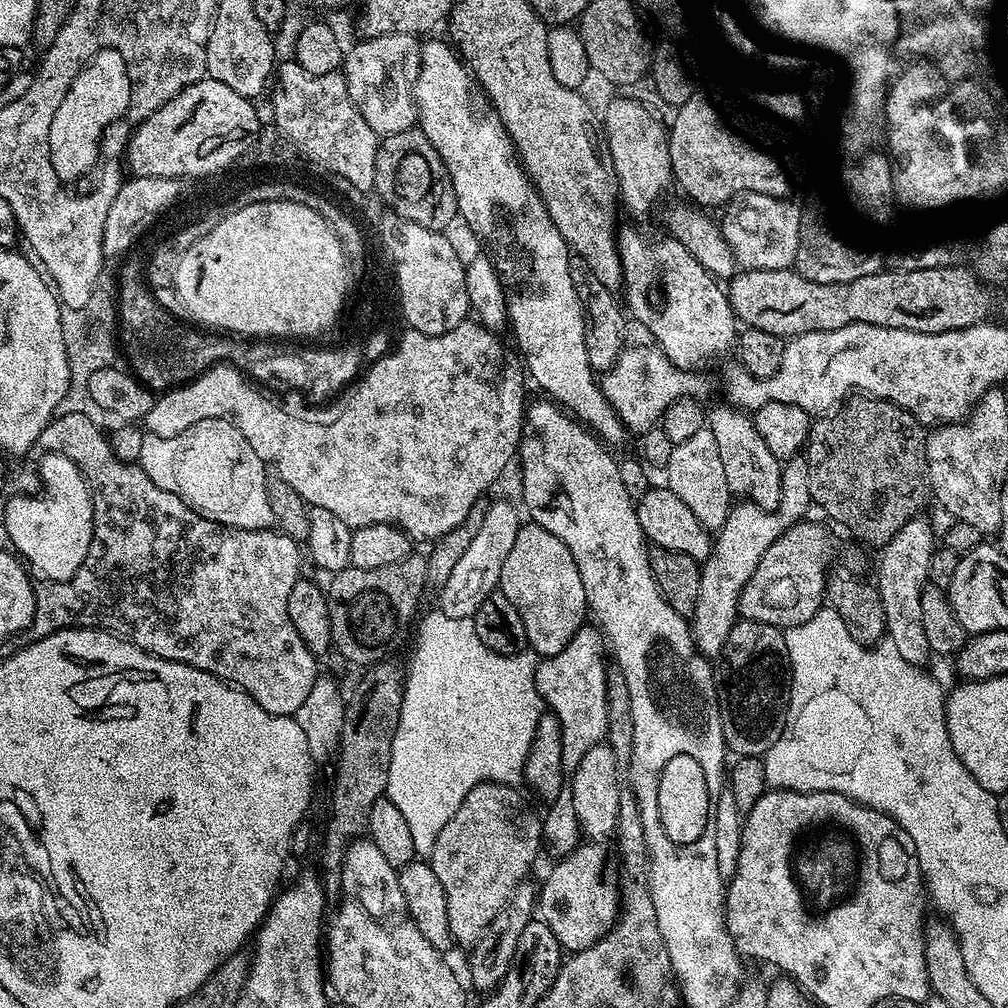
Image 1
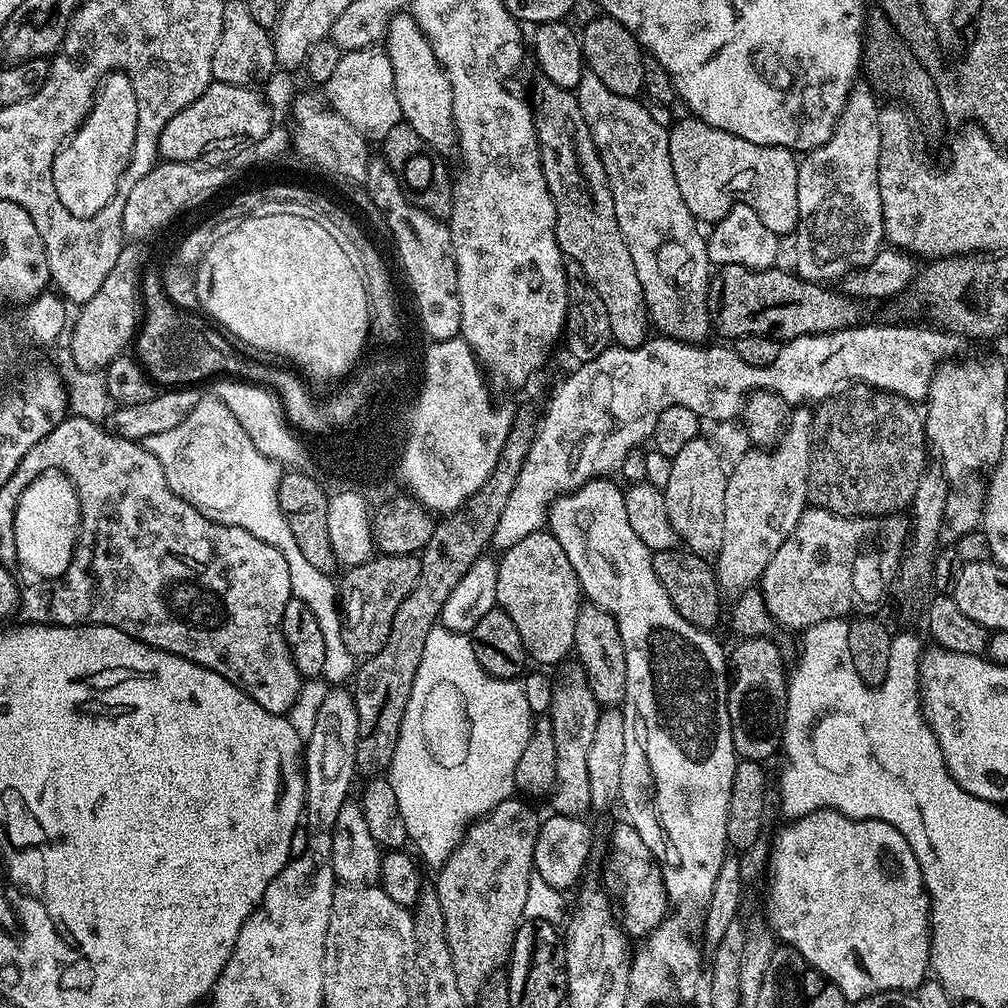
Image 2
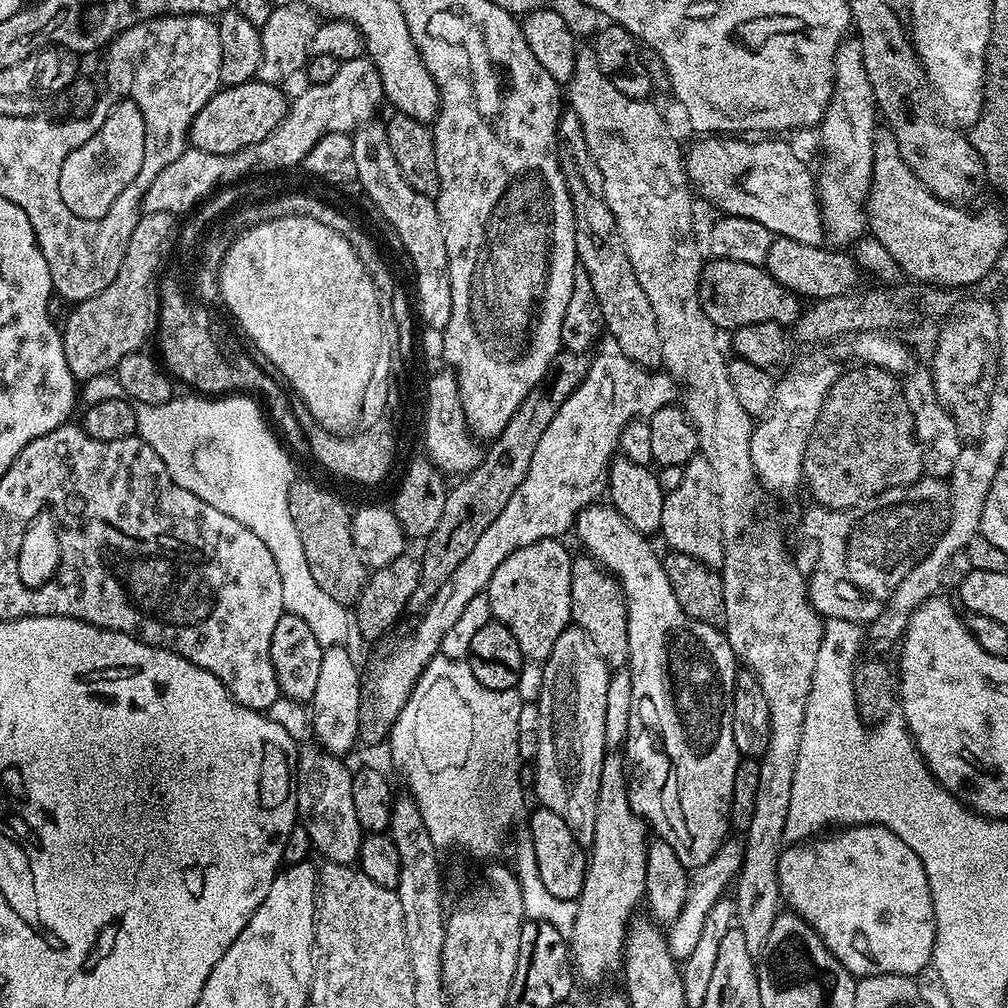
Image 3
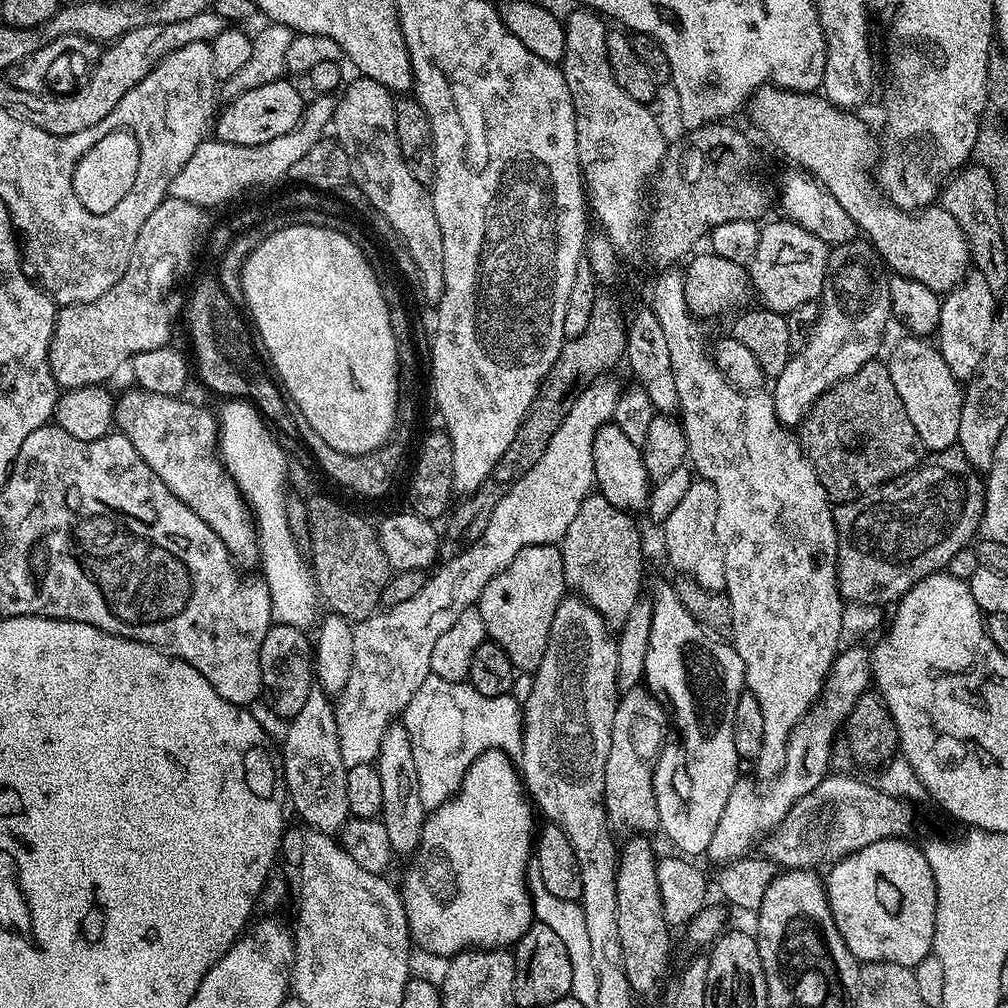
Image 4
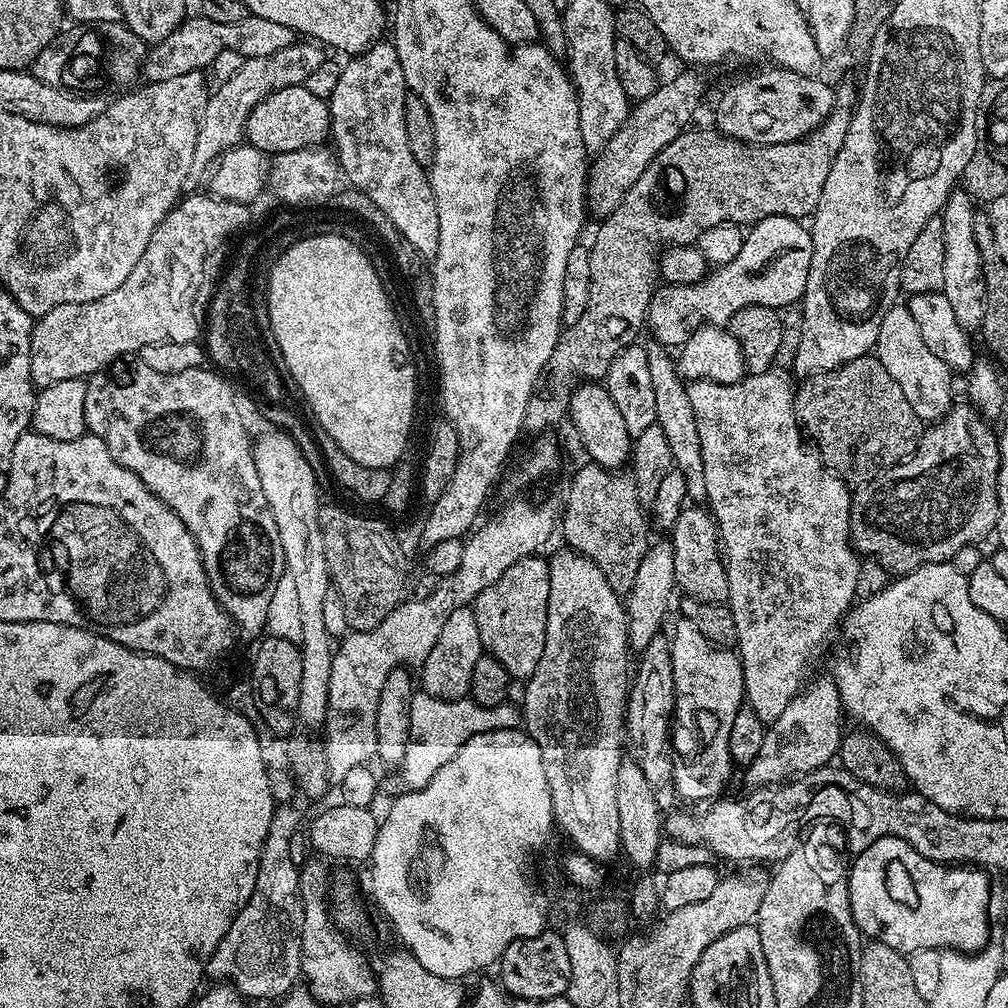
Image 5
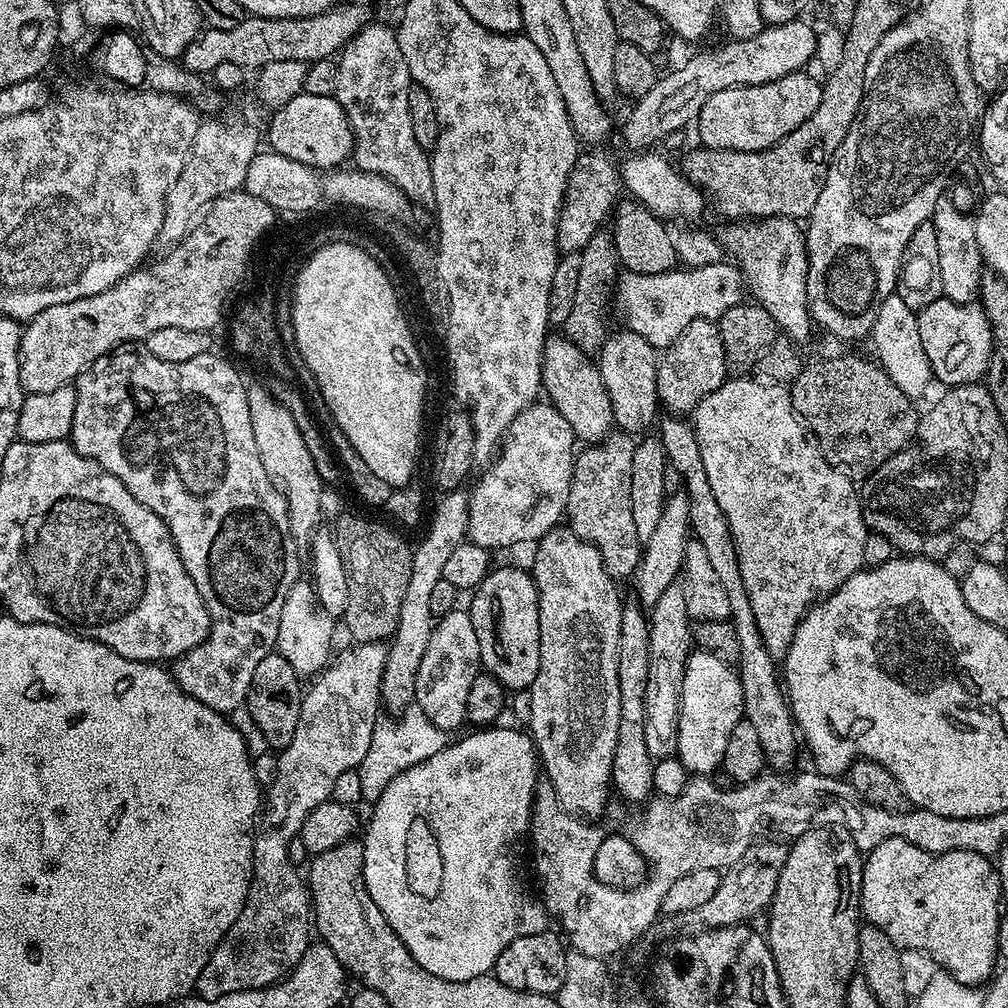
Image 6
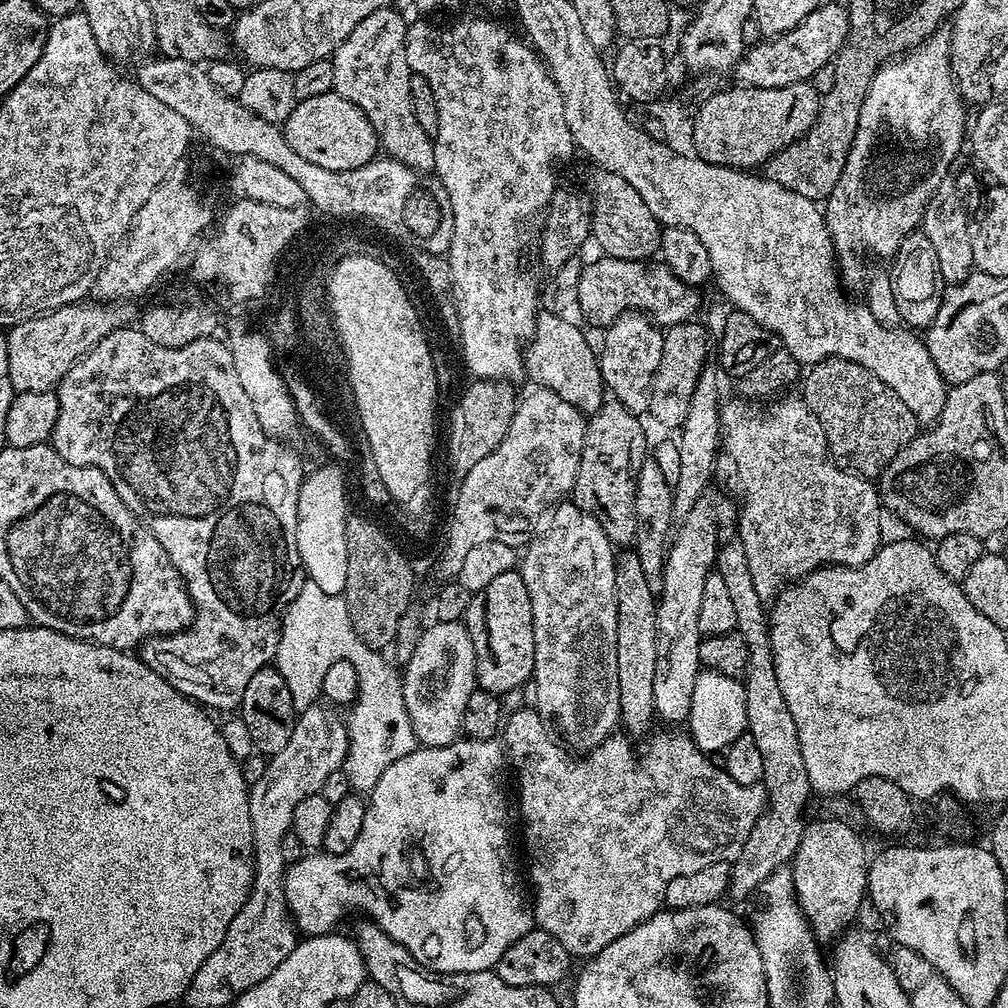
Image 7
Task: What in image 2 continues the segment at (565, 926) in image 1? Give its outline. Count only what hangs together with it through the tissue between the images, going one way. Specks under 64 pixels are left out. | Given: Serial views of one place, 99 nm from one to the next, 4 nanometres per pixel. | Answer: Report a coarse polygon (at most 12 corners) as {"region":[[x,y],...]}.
{"region":[[627,822],[612,832],[618,912],[632,938],[669,915],[660,863]]}

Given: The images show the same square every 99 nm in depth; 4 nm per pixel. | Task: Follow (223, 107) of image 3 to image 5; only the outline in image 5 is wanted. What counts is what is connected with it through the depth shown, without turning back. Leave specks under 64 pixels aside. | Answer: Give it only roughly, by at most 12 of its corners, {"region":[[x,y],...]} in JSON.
{"region":[[303,86],[269,91],[246,140],[275,154],[323,145],[328,101]]}

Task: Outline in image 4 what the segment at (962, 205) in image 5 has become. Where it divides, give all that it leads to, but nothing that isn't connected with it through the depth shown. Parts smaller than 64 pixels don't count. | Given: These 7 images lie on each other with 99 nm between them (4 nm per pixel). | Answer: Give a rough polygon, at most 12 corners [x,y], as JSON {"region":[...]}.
{"region":[[975,270],[941,299],[938,347],[975,376],[997,293]]}

